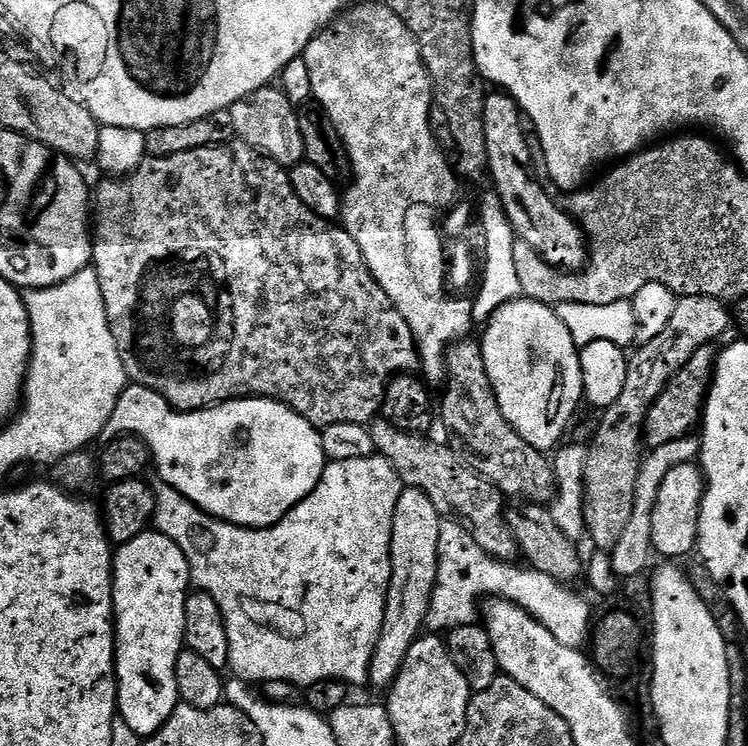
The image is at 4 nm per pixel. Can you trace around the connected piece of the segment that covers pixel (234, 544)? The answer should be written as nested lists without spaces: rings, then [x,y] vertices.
[[[373,454],[366,458],[350,460],[334,460],[325,463],[324,473],[318,486],[303,500],[288,511],[282,519],[269,528],[240,528],[216,516],[209,516],[194,502],[190,502],[178,490],[168,484],[156,482],[152,484],[152,492],[156,496],[155,531],[161,532],[165,539],[173,540],[186,554],[188,569],[192,575],[192,584],[199,591],[210,594],[214,602],[218,602],[218,610],[224,619],[226,634],[230,642],[228,663],[231,671],[245,682],[251,680],[281,680],[284,684],[304,684],[311,686],[323,680],[336,680],[344,685],[369,683],[368,671],[376,643],[382,630],[382,622],[386,614],[386,598],[392,577],[392,527],[394,526],[394,506],[398,506],[398,498],[402,491],[400,475],[386,457]]]

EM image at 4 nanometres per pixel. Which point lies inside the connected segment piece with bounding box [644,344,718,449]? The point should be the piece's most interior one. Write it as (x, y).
(680, 406)

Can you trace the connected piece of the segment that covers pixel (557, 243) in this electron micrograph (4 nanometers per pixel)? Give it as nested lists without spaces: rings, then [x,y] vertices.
[[[492,90],[484,98],[484,129],[486,130],[486,150],[488,151],[487,175],[492,176],[491,187],[505,208],[506,218],[515,232],[515,239],[523,247],[532,248],[552,268],[580,270],[588,263],[589,241],[584,229],[575,219],[572,220],[548,197],[548,192],[532,177],[532,152],[528,149],[528,136],[524,133],[522,113],[515,100],[507,92]]]

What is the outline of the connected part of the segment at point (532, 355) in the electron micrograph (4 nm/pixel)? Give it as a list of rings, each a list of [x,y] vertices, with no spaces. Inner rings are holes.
[[[519,298],[493,313],[484,329],[480,349],[486,362],[486,374],[490,374],[492,389],[506,422],[539,452],[555,449],[576,407],[584,400],[580,349],[574,338],[570,338],[566,322],[558,318],[553,305]]]

